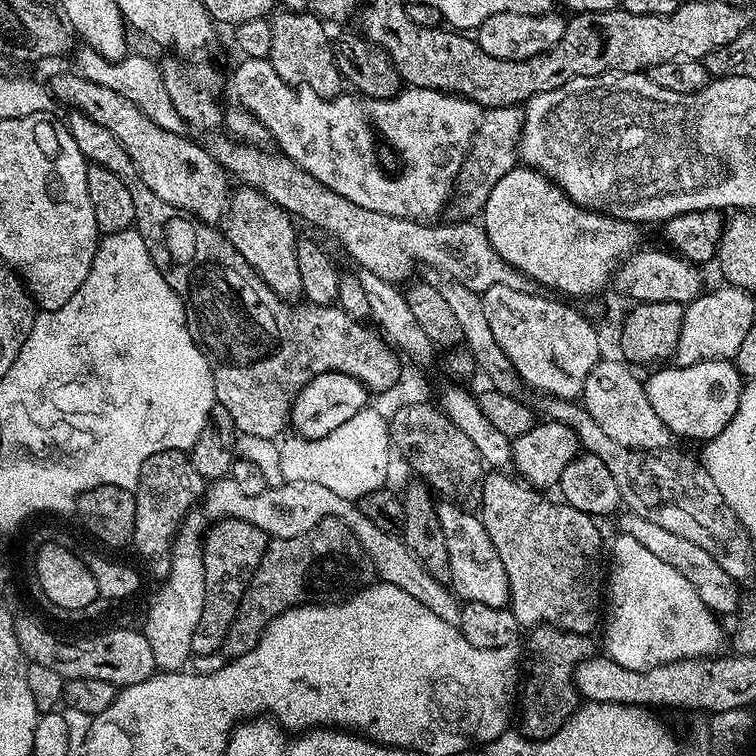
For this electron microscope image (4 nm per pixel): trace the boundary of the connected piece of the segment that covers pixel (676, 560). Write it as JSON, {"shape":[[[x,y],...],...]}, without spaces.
{"shape":[[[625,511],[623,515],[620,527],[618,527],[619,531],[633,537],[637,542],[642,542],[651,553],[662,558],[667,565],[674,566],[674,569],[678,570],[682,577],[690,582],[690,585],[694,586],[698,597],[702,598],[702,602],[710,611],[722,614],[722,612],[732,612],[739,606],[740,592],[736,589],[739,588],[737,581],[732,580],[730,574],[726,574],[726,570],[722,570],[722,566],[718,566],[718,562],[714,562],[714,558],[706,554],[706,550],[694,546],[694,542],[686,542],[686,538],[678,538],[678,534],[670,534],[670,530],[665,530],[662,526],[657,526],[638,514]]]}

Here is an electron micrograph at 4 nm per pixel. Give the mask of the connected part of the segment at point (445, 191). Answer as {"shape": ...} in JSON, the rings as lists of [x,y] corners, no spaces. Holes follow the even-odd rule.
{"shape":[[[244,58],[239,62],[241,64],[232,76],[232,88],[237,96],[235,99],[241,108],[252,113],[267,128],[269,137],[273,141],[276,139],[275,147],[295,164],[302,166],[306,174],[318,178],[322,186],[334,190],[334,194],[342,194],[342,198],[354,202],[354,206],[362,206],[378,214],[401,216],[404,220],[417,222],[428,222],[439,217],[436,215],[443,204],[445,207],[449,203],[456,176],[462,170],[480,125],[482,109],[479,104],[459,94],[411,86],[390,98],[373,100],[371,103],[356,94],[325,98],[307,90],[297,90],[289,81],[278,78],[278,70],[274,70],[267,59]],[[372,124],[380,131],[381,138],[394,151],[400,152],[400,173],[397,176],[387,176],[380,169]]]}

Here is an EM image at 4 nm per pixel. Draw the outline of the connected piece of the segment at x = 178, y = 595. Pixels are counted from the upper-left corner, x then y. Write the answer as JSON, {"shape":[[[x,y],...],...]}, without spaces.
{"shape":[[[193,510],[185,516],[184,533],[176,547],[176,561],[173,564],[172,579],[168,587],[160,592],[148,621],[148,641],[154,653],[157,669],[179,672],[193,655],[192,639],[202,616],[206,602],[206,570],[204,569],[204,534],[206,523],[200,510]]]}

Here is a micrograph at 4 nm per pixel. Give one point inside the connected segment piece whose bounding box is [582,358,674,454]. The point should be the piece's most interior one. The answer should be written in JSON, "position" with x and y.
{"position":[616,399]}

